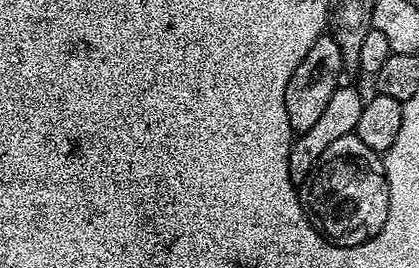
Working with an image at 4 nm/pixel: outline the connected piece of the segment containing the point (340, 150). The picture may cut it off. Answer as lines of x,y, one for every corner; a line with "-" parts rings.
355,133
329,144
301,184
301,201
317,232
339,248
366,242
385,224
389,208
389,184
380,151
369,148

